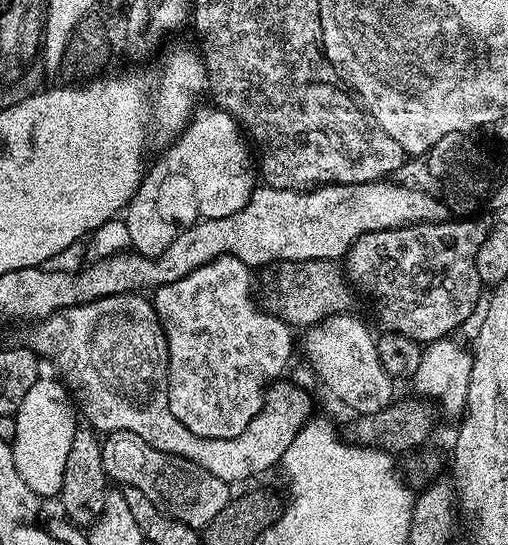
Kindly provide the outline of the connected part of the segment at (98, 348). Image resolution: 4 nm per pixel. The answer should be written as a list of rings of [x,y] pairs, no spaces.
[[[120,292],[117,296],[103,296],[100,300],[90,300],[73,304],[71,308],[63,308],[52,316],[45,316],[35,325],[29,334],[27,343],[37,357],[52,360],[61,373],[72,376],[74,383],[80,387],[78,408],[89,425],[97,433],[129,432],[138,434],[142,442],[150,442],[158,450],[167,452],[170,456],[178,456],[182,460],[189,460],[202,466],[214,478],[222,478],[229,482],[248,480],[259,472],[264,472],[274,464],[279,465],[284,452],[294,442],[304,425],[313,419],[312,400],[300,388],[292,384],[276,382],[264,393],[262,410],[242,430],[240,436],[229,440],[207,440],[198,438],[182,426],[174,414],[170,414],[168,401],[168,343],[164,337],[164,327],[156,313],[155,303],[148,300],[144,294],[136,292]]]

